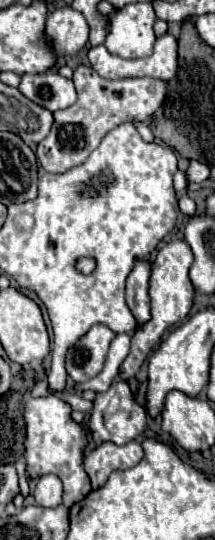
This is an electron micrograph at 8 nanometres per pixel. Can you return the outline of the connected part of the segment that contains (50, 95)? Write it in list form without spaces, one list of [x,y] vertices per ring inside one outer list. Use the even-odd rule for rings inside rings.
[[[58,72],[24,74],[18,88],[26,98],[30,98],[32,102],[50,112],[68,108],[76,102],[76,90],[72,80],[60,76]]]

